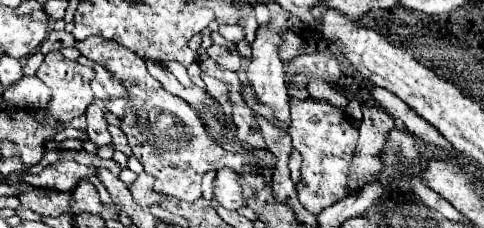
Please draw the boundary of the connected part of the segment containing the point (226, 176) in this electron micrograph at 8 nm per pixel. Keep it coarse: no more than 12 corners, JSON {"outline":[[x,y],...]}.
{"outline":[[220,169],[214,177],[214,199],[224,209],[244,205],[238,175]]}

